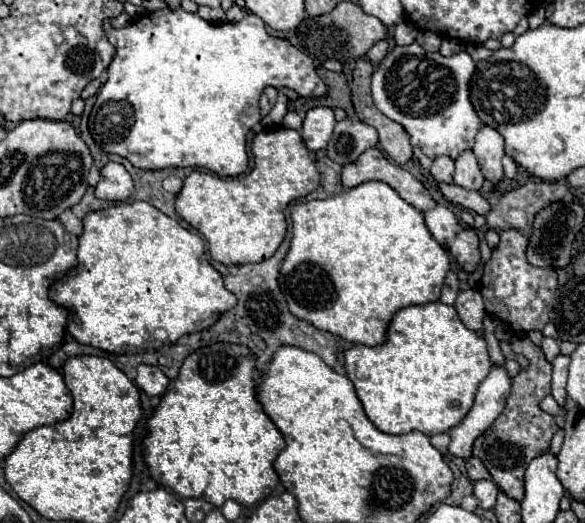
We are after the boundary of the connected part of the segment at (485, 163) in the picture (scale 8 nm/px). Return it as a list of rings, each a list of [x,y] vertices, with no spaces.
[[[481,127],[481,131],[475,137],[475,147],[473,153],[479,161],[483,177],[497,185],[503,179],[503,167],[501,167],[501,157],[505,155],[503,151],[503,137],[491,129],[491,127]]]

